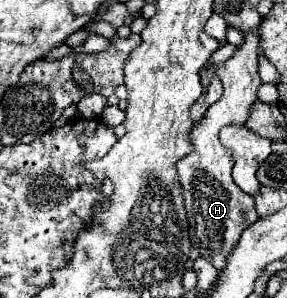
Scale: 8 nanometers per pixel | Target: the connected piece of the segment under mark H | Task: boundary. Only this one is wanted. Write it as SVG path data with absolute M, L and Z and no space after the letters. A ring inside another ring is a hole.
M259 28L257 34L243 34L243 44L235 50L235 54L227 62L215 66L215 74L223 84L223 98L215 102L207 110L201 124L191 130L195 152L177 162L191 244L199 250L199 256L207 258L217 268L217 272L221 272L221 266L225 266L225 258L229 256L229 250L233 250L233 244L237 244L237 238L241 238L241 230L245 230L245 226L251 226L257 218L253 198L245 194L231 178L233 154L229 154L229 150L221 146L219 130L227 124L245 124L249 108L257 100L257 90L261 86L261 78L257 74L257 60L261 54L259 40Z

